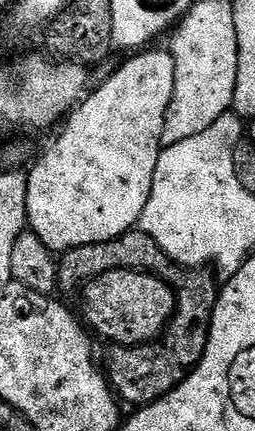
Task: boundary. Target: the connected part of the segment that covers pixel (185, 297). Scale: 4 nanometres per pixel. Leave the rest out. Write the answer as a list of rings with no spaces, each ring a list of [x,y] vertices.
[[[132,230],[109,242],[97,242],[89,246],[77,246],[58,257],[58,291],[78,293],[84,284],[109,270],[131,268],[135,272],[152,272],[167,281],[175,292],[175,313],[162,334],[161,345],[139,344],[136,348],[108,347],[105,375],[112,392],[124,405],[142,406],[154,404],[191,373],[201,362],[209,338],[209,326],[215,303],[219,301],[216,277],[207,270],[184,270],[163,253],[161,246],[142,230]]]

